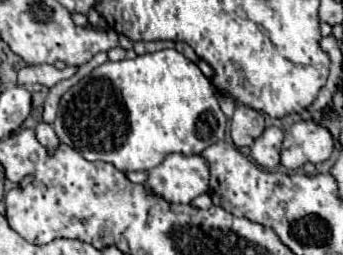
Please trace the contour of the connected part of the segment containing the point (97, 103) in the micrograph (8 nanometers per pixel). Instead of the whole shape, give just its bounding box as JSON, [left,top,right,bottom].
[52,49,226,171]

